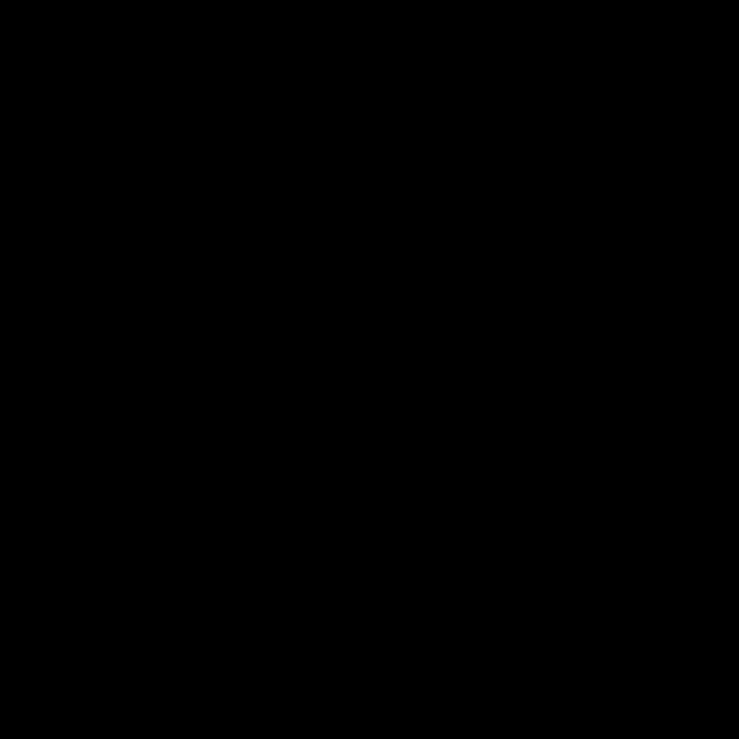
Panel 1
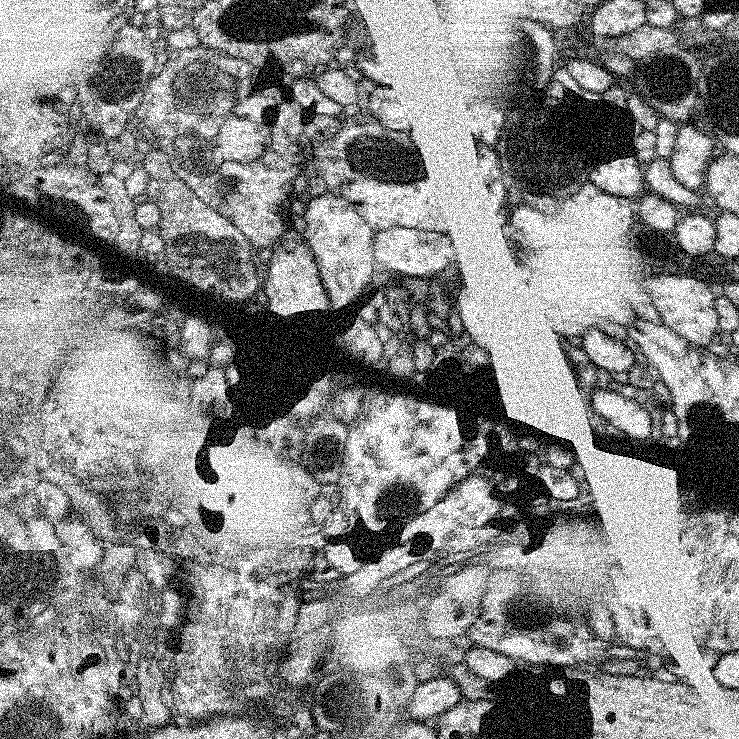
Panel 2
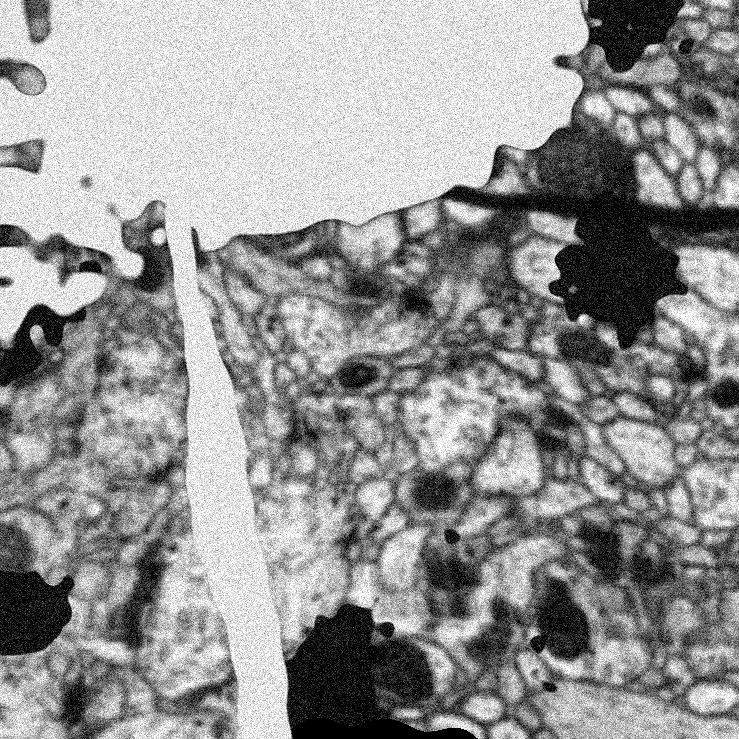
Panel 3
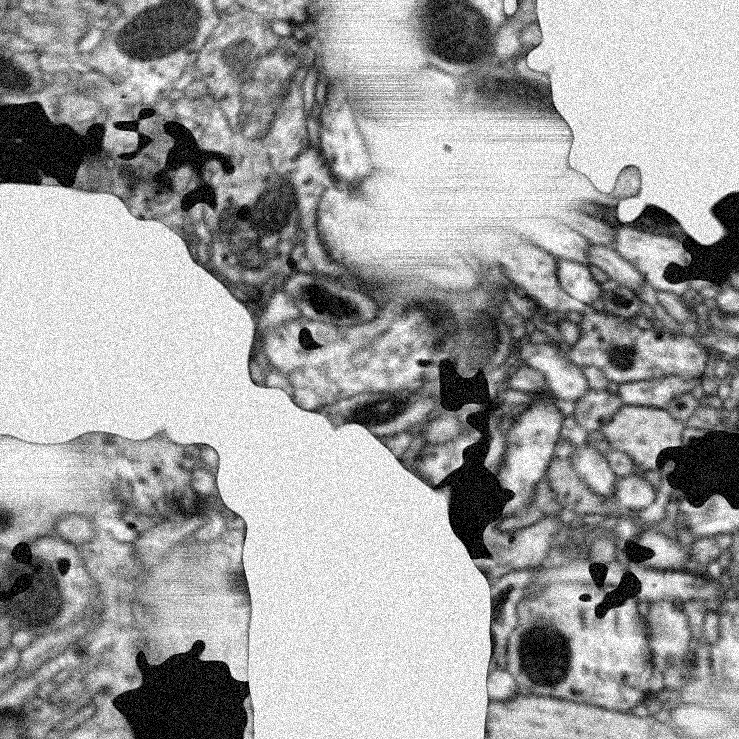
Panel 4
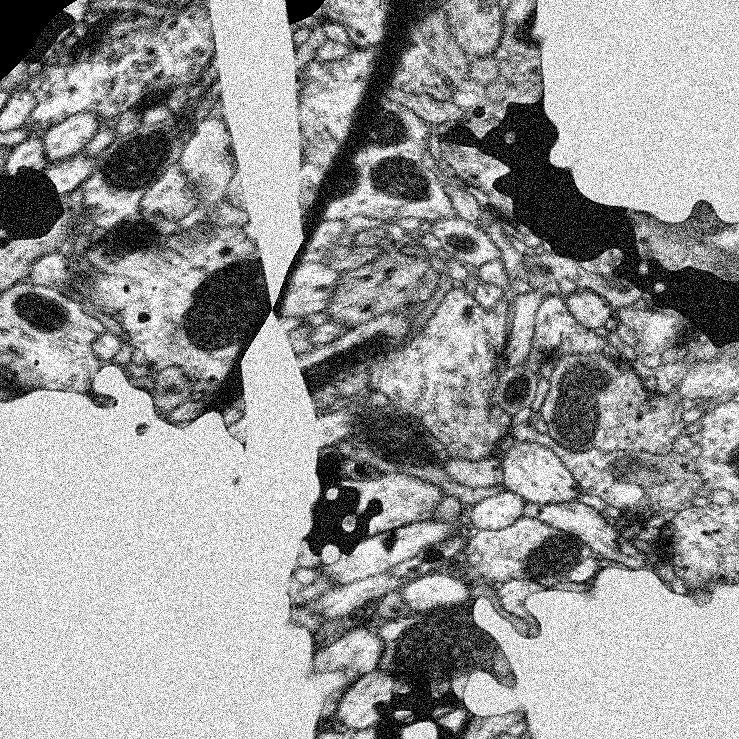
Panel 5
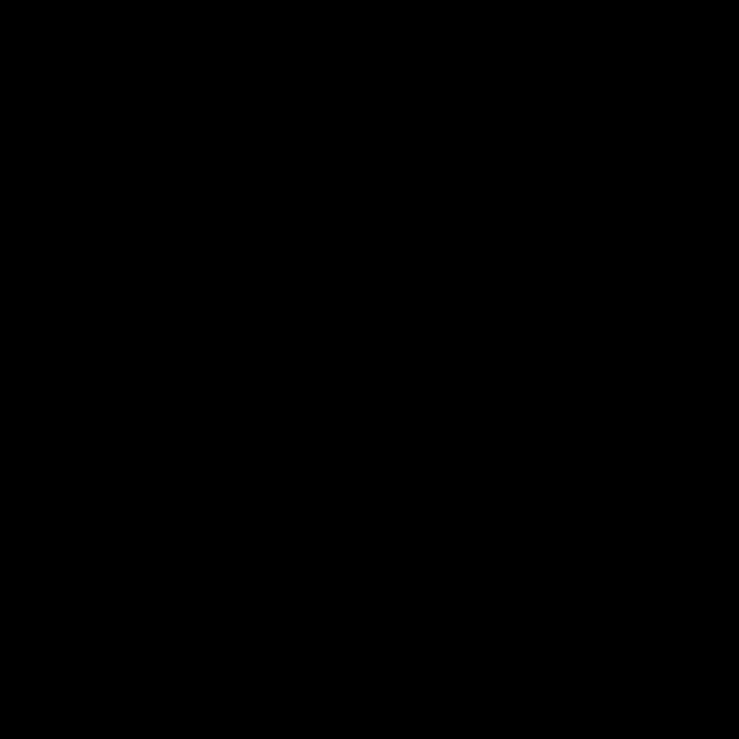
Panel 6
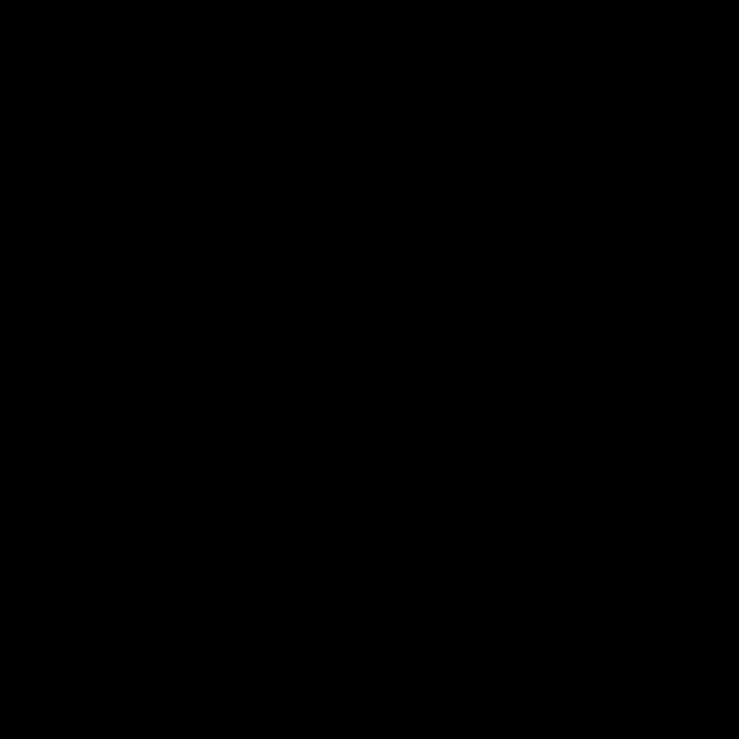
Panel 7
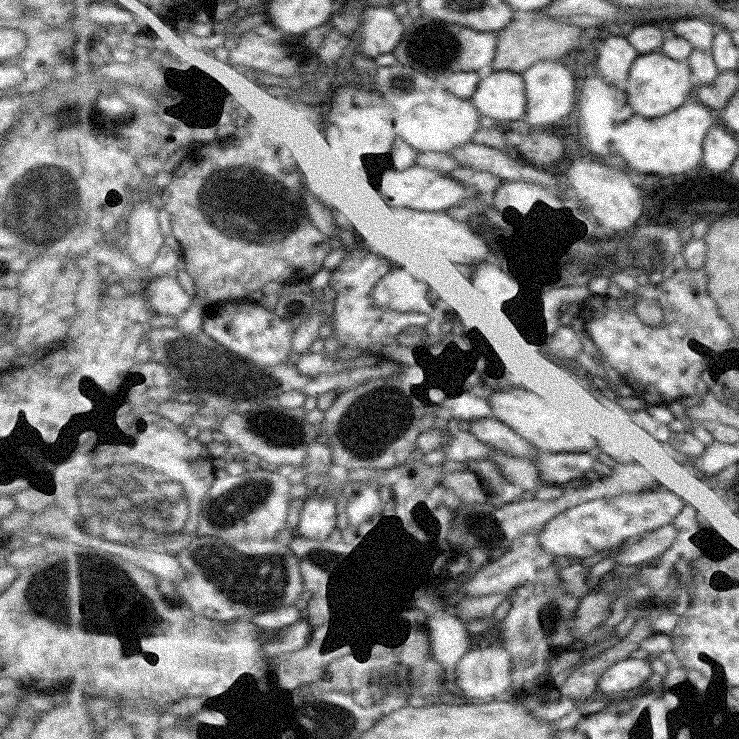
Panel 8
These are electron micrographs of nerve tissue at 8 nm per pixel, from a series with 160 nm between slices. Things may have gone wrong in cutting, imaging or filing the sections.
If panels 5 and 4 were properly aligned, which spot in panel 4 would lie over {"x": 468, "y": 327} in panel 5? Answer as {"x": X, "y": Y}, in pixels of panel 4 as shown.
{"x": 329, "y": 368}

